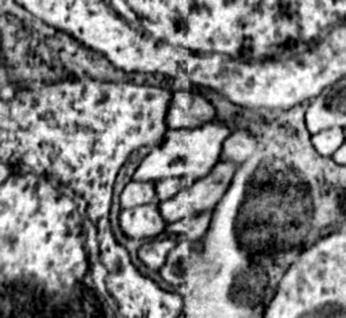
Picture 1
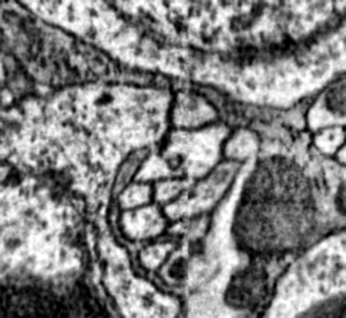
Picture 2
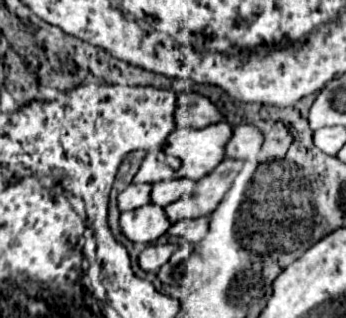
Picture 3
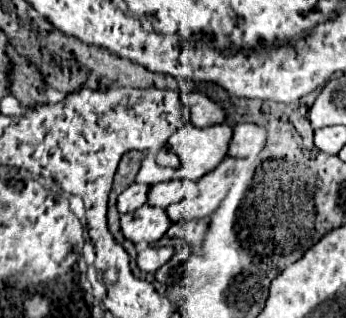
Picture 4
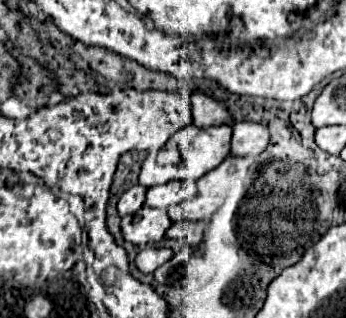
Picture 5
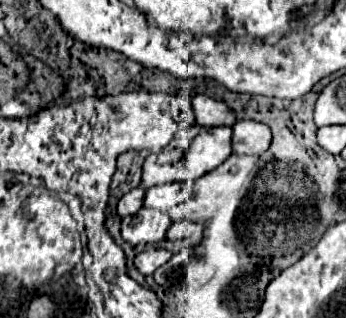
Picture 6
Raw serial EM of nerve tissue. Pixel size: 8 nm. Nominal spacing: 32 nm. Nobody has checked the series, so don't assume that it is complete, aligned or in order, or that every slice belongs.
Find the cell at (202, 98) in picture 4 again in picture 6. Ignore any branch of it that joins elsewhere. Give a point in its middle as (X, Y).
(209, 112)

